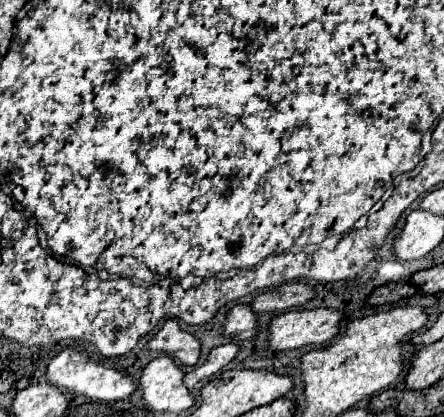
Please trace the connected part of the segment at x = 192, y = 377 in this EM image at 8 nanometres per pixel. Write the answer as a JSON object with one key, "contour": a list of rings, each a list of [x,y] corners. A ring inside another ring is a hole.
{"contour":[[[233,342],[213,348],[211,354],[209,354],[209,360],[207,360],[203,366],[195,366],[191,372],[185,374],[185,386],[187,386],[187,388],[193,388],[197,382],[209,380],[209,378],[213,378],[215,374],[219,374],[229,362],[235,360],[239,348],[241,348],[241,344],[233,344]]]}

